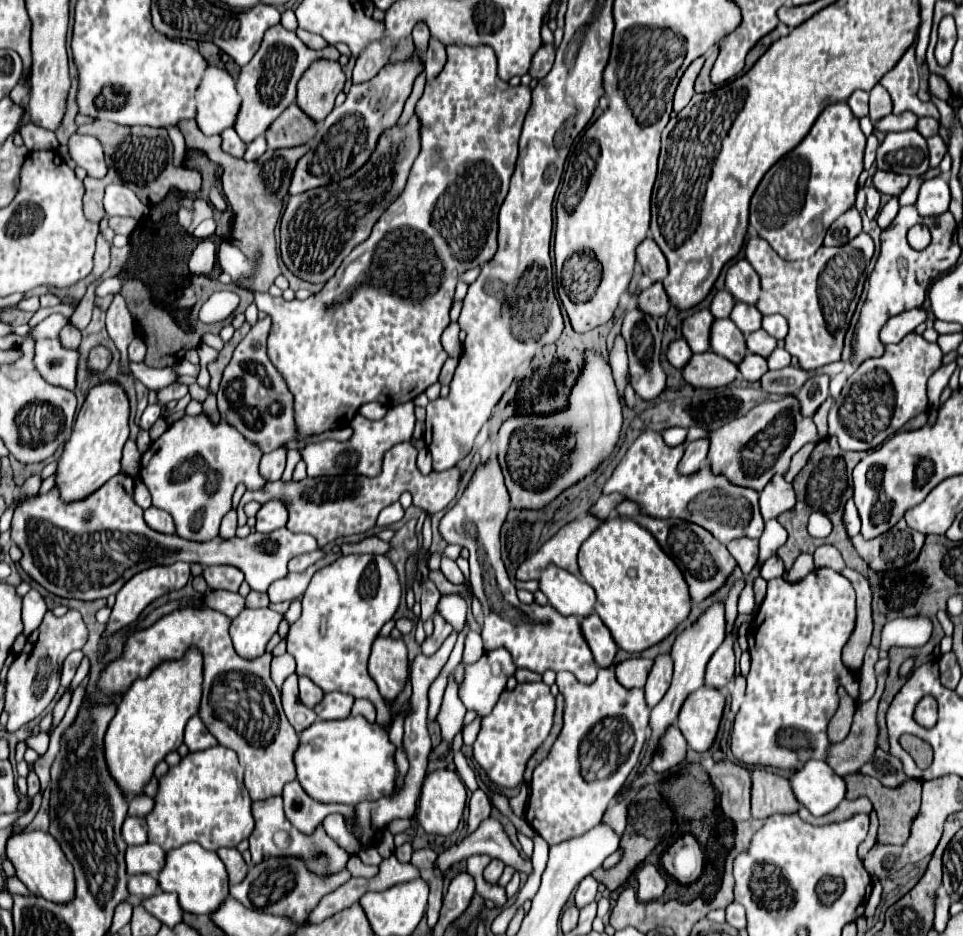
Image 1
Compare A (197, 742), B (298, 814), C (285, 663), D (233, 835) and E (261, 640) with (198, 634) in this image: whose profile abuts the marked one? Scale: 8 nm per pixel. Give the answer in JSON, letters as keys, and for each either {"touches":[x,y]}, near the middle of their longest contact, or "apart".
{"A":{"touches":[207,729]},"B":{"touches":[286,784]},"C":{"touches":[271,675]},"D":{"touches":[241,766]},"E":{"touches":[235,649]}}

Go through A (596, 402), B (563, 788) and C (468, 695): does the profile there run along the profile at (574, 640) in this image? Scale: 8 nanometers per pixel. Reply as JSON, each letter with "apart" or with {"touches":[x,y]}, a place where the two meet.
{"A":{"touches":[504,481]},"B":{"touches":[577,679]},"C":{"touches":[507,652]}}

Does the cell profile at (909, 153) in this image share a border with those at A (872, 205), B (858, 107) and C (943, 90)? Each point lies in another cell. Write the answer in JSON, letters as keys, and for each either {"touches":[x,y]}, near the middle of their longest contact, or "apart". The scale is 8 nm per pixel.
{"A":"apart","B":"apart","C":"apart"}

